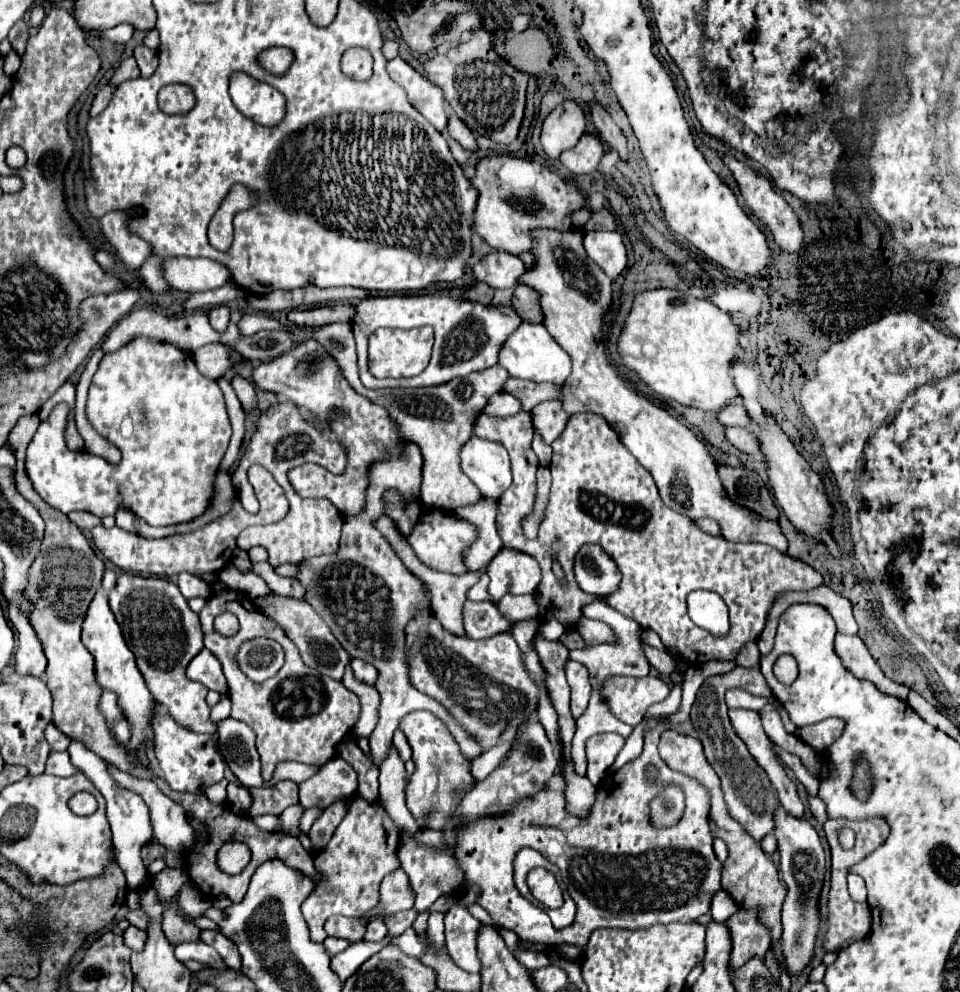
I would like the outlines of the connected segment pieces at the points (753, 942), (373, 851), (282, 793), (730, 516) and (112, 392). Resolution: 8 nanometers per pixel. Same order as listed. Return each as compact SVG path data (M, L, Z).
M740 909L734 913L726 927L732 935L732 951L730 951L730 969L738 969L750 959L752 955L764 955L768 951L768 937L770 931L758 925L758 913Z
M362 797L352 799L346 817L338 825L330 843L316 855L314 867L322 875L320 883L312 891L312 895L302 903L302 915L310 927L310 937L316 943L326 939L324 923L330 915L346 915L361 918L370 909L378 905L378 889L386 875L400 869L398 861L398 841L390 843L384 819L388 817L382 801L366 801Z
M280 781L274 787L250 787L252 805L248 809L248 815L280 815L286 807L299 802L298 791L298 785L294 781Z
M578 229L568 231L566 235L558 231L534 231L534 237L536 247L532 253L536 257L536 265L522 275L520 283L540 293L544 327L572 357L572 375L564 383L564 409L570 415L576 415L578 411L604 415L640 465L658 477L660 497L674 511L688 515L694 521L700 517L718 521L722 537L728 541L758 541L784 551L788 543L776 521L762 519L728 497L718 477L718 463L696 433L682 425L666 409L660 405L656 407L656 403L648 397L636 393L636 389L622 379L610 363L608 351L602 343L602 331L606 327L604 317L612 311L612 279L592 259L588 259L582 247L582 233Z
M140 335L118 351L106 353L92 379L86 411L92 427L108 441L114 441L114 445L120 449L122 461L112 465L88 451L70 451L64 441L70 409L64 403L56 405L48 419L40 423L26 455L28 477L38 495L50 507L62 513L88 511L92 515L106 517L116 515L118 507L122 505L154 527L192 521L210 507L216 491L214 479L226 453L232 429L218 383L196 383L196 365L188 351Z

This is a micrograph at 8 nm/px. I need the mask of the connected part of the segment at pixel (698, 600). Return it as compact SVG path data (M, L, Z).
M692 591L688 595L688 611L694 623L696 623L696 609L700 609L698 613L700 627L720 637L728 633L728 607L720 595L712 591Z

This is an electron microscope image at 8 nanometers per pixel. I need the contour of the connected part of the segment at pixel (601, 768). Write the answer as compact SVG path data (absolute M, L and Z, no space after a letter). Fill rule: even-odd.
M602 733L588 739L588 779L594 785L604 779L606 769L614 763L622 747L624 739L618 733Z

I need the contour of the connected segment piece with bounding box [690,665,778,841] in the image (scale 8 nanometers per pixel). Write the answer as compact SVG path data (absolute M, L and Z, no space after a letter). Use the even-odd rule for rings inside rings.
M736 667L732 669L726 677L710 677L702 683L696 701L692 705L690 711L690 721L694 723L706 759L710 761L710 765L714 767L714 771L718 773L720 781L722 781L722 791L724 791L724 799L728 805L728 811L734 819L744 819L744 829L756 839L762 841L768 833L774 831L774 813L778 807L776 801L776 791L766 775L766 771L754 761L754 757L748 753L746 745L742 743L742 739L734 733L734 729L730 727L730 719L726 713L726 703L724 703L724 693L730 687L740 687L756 697L772 697L770 687L766 689L766 679L760 673L760 667Z

